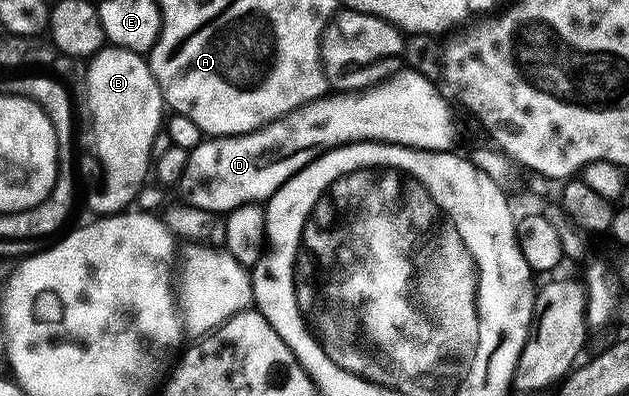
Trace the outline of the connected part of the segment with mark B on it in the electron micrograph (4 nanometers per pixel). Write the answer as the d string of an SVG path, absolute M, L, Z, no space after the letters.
M105 45L87 60L88 76L84 87L88 90L88 111L92 114L92 135L96 138L96 155L100 158L100 167L104 170L104 191L92 195L88 203L97 212L97 216L115 215L131 208L150 175L151 142L162 131L162 120L166 115L164 96L156 84L156 78L148 60L141 52Z

